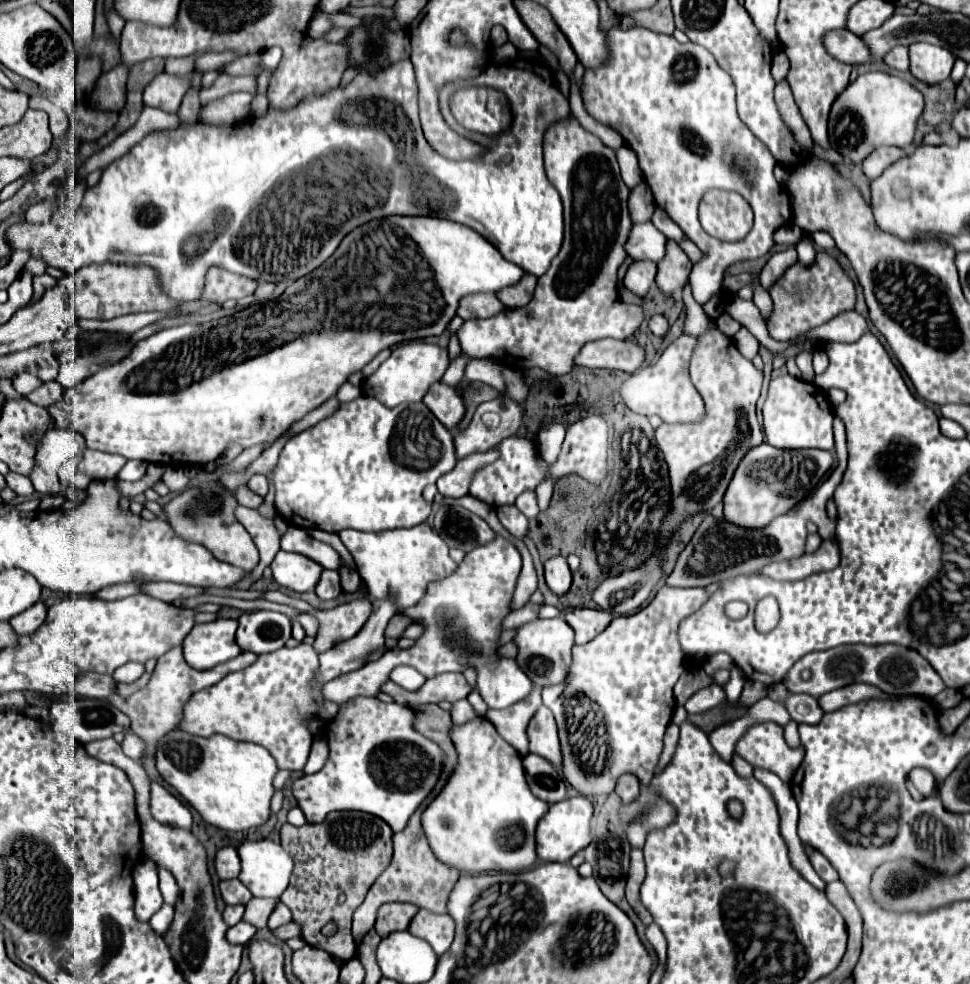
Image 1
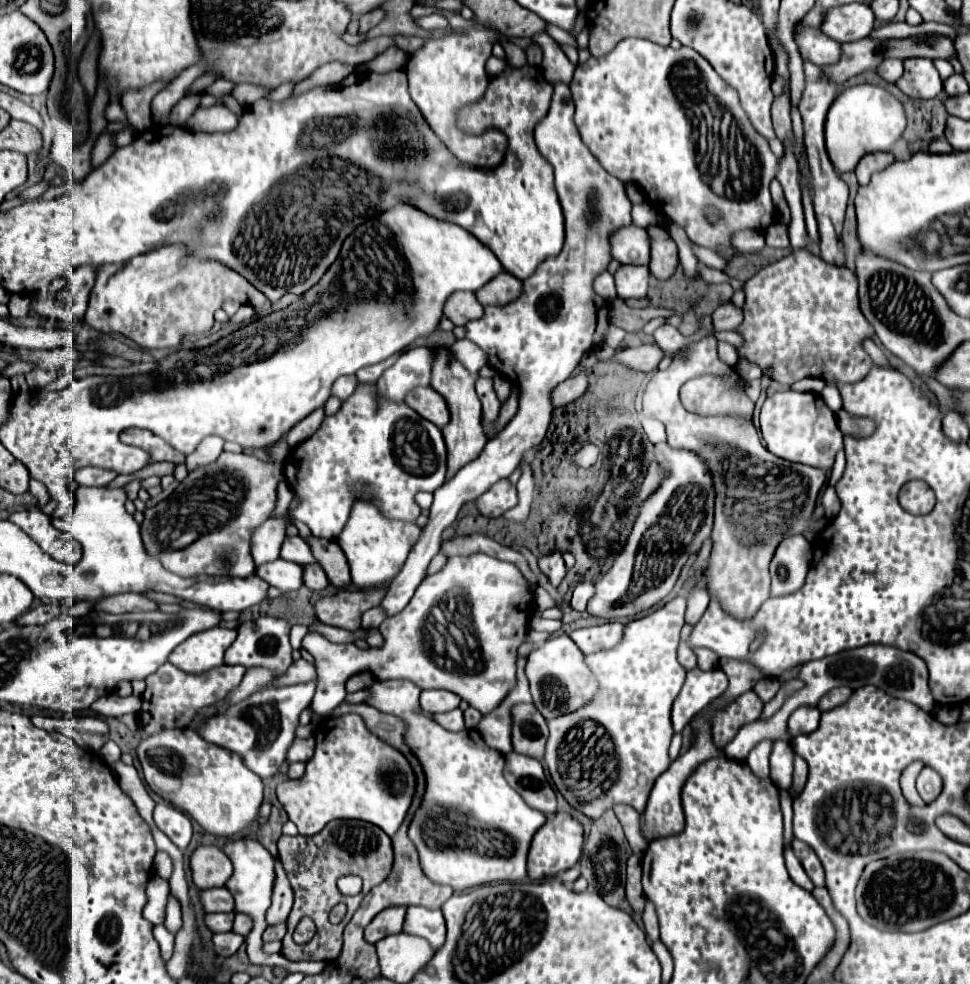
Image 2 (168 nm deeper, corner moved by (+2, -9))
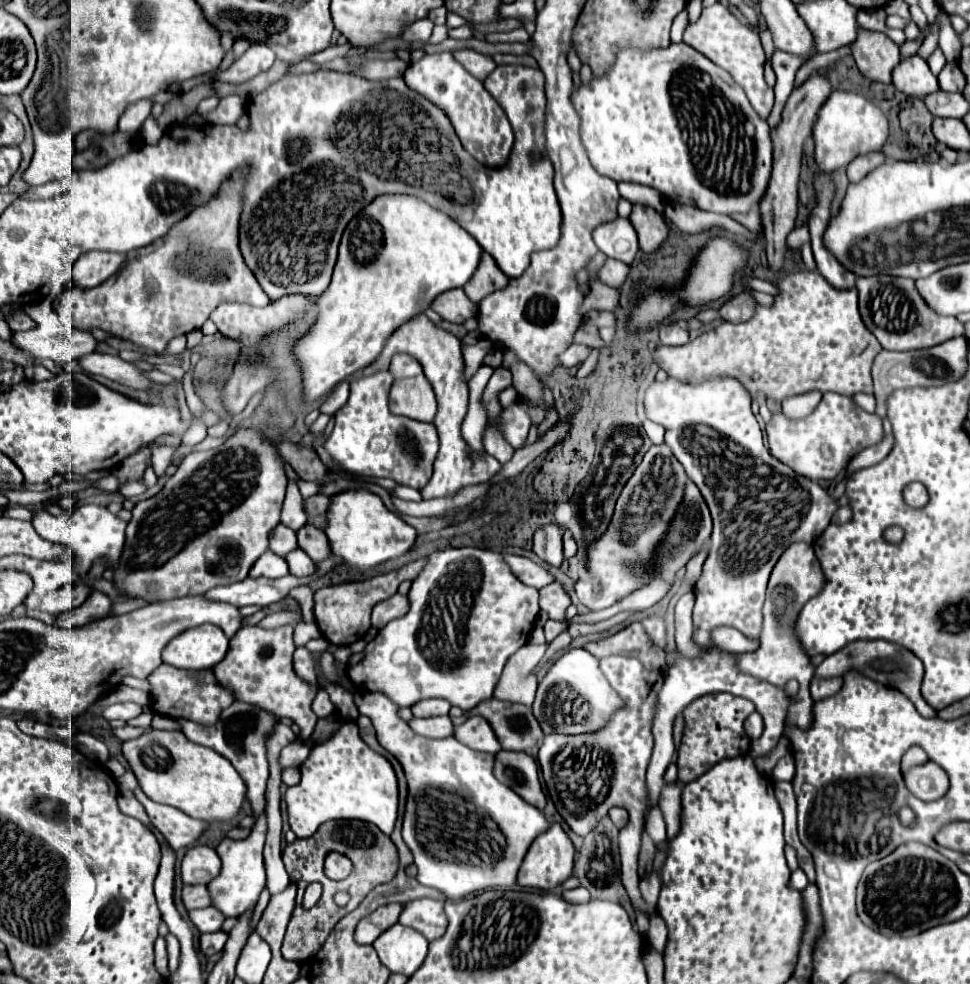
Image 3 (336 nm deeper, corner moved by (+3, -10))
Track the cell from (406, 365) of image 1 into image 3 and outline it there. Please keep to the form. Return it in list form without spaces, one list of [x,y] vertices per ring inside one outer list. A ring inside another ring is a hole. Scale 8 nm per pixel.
[[[396,354],[392,358],[390,364],[390,372],[394,376],[394,380],[404,380],[404,378],[414,378],[422,374],[422,366],[416,358],[408,356],[408,354]]]

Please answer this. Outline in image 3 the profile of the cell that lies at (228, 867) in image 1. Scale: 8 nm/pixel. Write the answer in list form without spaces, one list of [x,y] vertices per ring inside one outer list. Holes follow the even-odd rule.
[[[192,846],[182,860],[182,880],[184,884],[208,884],[220,874],[222,862],[214,848]]]

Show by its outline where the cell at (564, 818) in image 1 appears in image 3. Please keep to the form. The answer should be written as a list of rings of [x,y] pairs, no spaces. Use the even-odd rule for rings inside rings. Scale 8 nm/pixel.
[[[556,822],[542,832],[530,846],[520,872],[518,884],[526,888],[552,890],[572,874],[574,844]]]

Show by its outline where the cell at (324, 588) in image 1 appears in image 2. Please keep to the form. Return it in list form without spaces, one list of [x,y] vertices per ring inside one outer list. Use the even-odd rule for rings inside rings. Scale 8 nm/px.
[[[303,565],[303,585],[307,585],[309,589],[325,589],[329,585],[327,575],[323,573],[321,565]]]

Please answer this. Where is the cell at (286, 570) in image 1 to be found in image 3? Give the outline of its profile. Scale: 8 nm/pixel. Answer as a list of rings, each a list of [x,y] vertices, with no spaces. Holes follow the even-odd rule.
[[[266,552],[262,554],[262,558],[258,558],[258,562],[254,562],[252,570],[250,570],[250,576],[252,578],[282,578],[282,576],[288,576],[288,564],[284,558],[278,558],[274,552]]]

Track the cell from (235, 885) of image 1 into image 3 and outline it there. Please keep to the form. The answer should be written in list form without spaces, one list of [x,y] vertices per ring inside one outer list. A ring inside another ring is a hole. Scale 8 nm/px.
[[[184,886],[182,900],[188,910],[212,906],[212,898],[210,898],[210,892],[206,886]]]

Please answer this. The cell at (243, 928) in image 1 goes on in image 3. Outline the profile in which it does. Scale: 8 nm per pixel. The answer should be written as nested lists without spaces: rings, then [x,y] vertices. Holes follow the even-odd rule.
[[[212,932],[212,934],[202,934],[200,936],[200,950],[206,954],[206,956],[212,956],[212,954],[218,954],[224,950],[226,946],[226,940],[228,940],[228,934],[226,932]]]

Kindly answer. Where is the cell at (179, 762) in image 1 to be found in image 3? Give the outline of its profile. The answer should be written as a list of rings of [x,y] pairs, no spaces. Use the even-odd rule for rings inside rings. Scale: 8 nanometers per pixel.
[[[152,730],[122,744],[140,788],[158,804],[170,804],[188,816],[204,822],[224,822],[238,816],[246,802],[246,782],[222,754],[190,742],[178,730]]]

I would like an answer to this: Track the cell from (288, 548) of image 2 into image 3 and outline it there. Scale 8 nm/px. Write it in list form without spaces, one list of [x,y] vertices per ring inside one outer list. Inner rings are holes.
[[[278,524],[272,532],[270,532],[270,550],[278,556],[286,556],[292,550],[296,550],[296,532],[284,524]]]

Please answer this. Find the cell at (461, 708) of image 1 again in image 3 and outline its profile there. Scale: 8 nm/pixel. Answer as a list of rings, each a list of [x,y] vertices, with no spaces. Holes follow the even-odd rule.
[[[432,716],[432,718],[412,718],[410,728],[414,728],[416,734],[428,736],[428,738],[446,738],[454,734],[452,718],[446,716]]]

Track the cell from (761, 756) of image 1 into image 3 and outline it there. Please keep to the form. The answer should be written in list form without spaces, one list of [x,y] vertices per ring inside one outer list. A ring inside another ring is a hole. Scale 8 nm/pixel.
[[[786,754],[778,760],[778,764],[774,766],[772,770],[772,778],[774,780],[792,780],[796,774],[796,764],[794,764],[794,758],[792,754]]]

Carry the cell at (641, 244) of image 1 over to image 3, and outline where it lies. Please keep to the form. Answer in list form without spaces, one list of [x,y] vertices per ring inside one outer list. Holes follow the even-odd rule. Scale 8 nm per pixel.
[[[616,218],[614,222],[598,226],[592,238],[598,250],[608,258],[622,260],[624,264],[632,264],[638,254],[638,236],[628,218]]]

